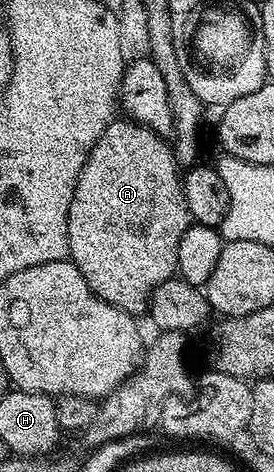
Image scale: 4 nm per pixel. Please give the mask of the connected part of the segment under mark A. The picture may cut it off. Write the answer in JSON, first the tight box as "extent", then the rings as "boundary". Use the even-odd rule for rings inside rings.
{"extent":[68,117,190,317],"boundary":[[[116,117],[90,149],[72,194],[68,210],[70,261],[99,299],[133,317],[143,316],[153,289],[177,274],[178,241],[190,226],[190,216],[184,200],[182,175],[176,170],[174,147],[165,136],[127,117]]]}

